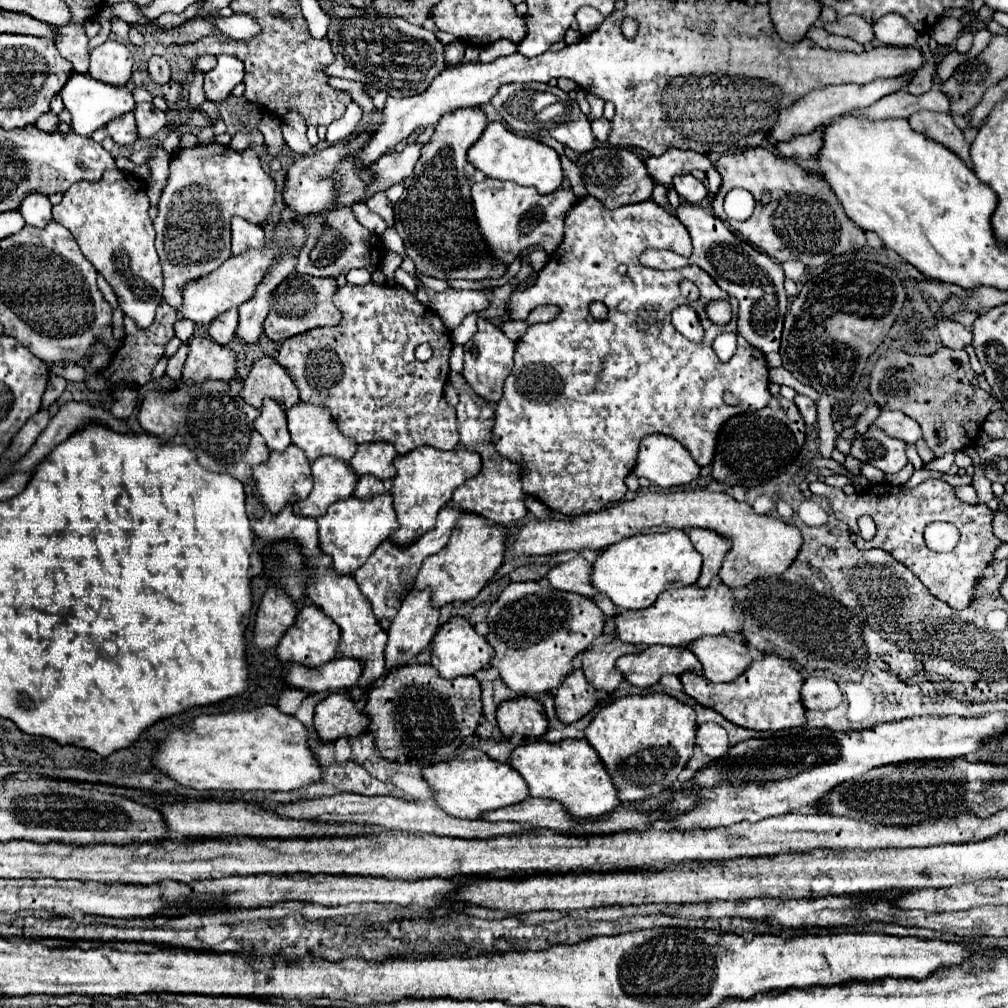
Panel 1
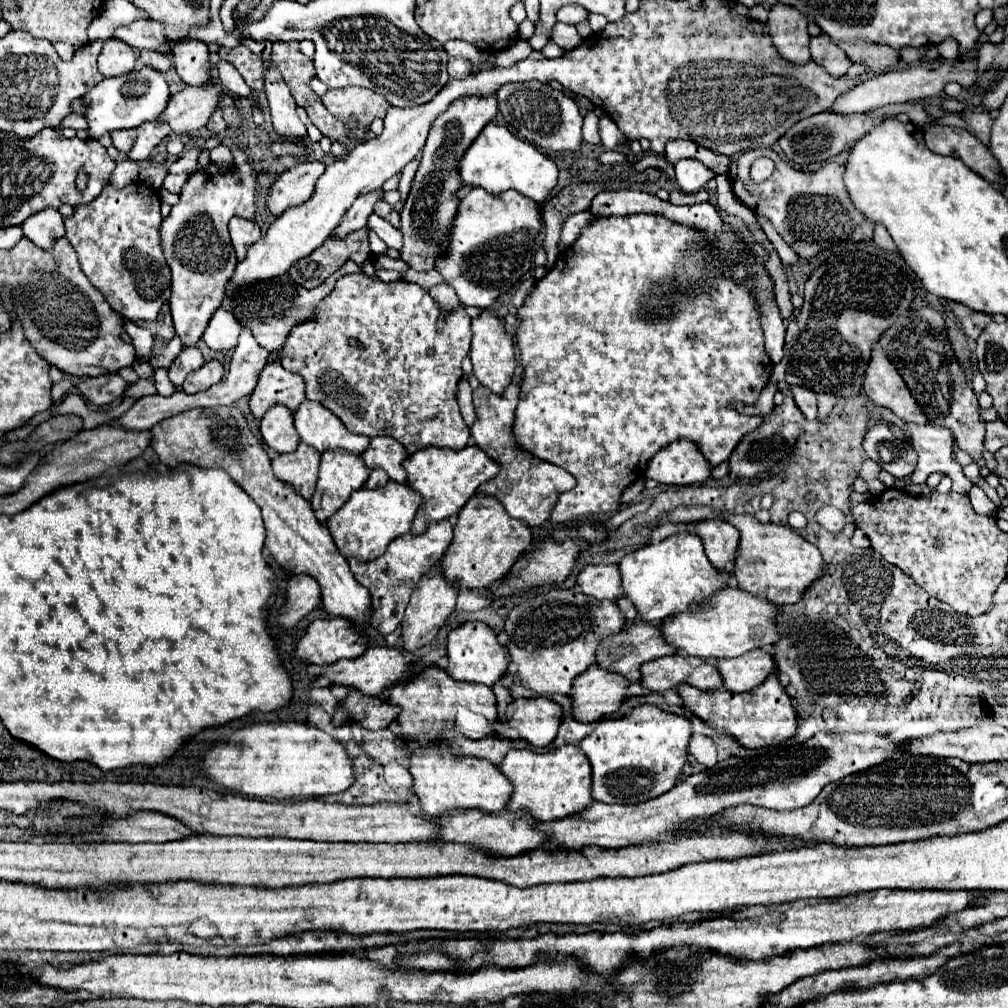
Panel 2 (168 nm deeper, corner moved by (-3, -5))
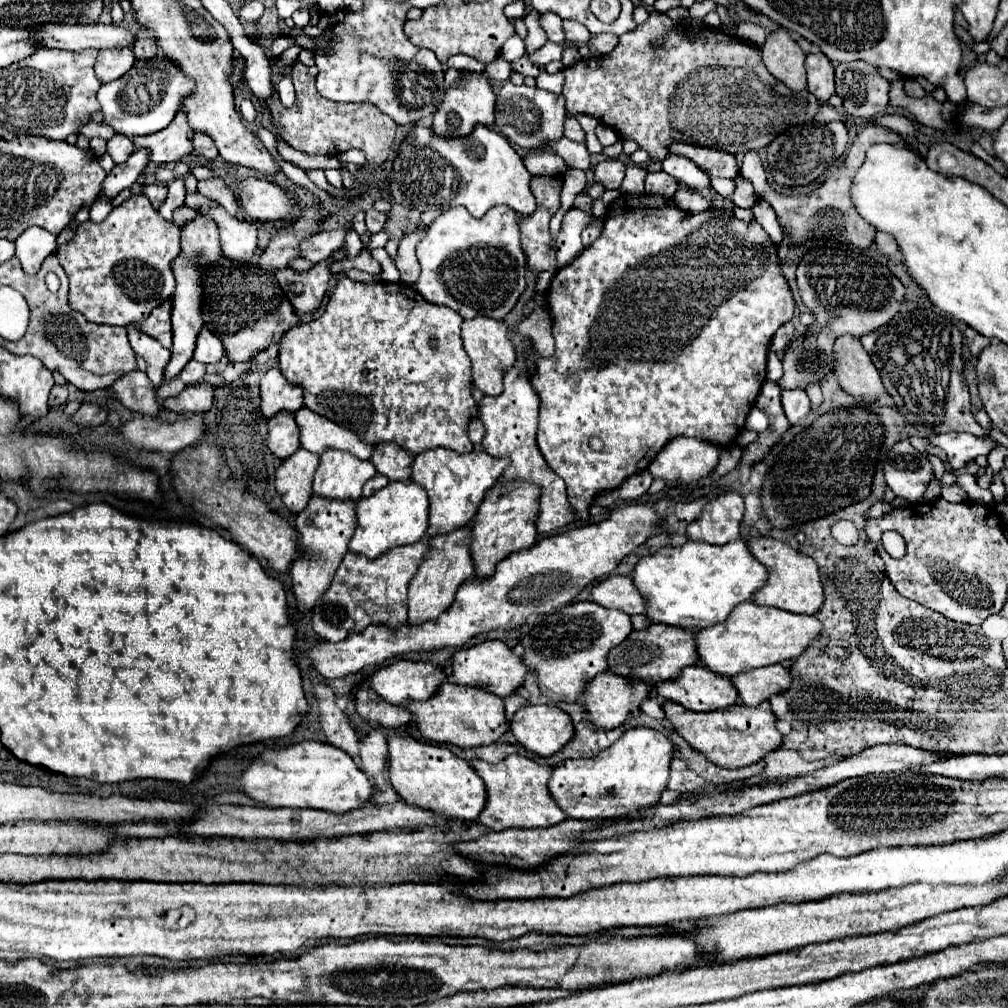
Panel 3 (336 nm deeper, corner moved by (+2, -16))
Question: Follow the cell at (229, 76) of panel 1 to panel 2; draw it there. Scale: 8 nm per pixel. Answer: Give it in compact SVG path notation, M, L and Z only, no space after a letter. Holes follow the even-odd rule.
M211 81L203 87L185 87L171 95L161 121L167 121L177 135L191 135L199 127L207 125L209 117L219 105L223 93L221 81Z

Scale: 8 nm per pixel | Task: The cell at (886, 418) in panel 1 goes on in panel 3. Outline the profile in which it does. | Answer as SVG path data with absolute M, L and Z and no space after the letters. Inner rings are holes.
M948 432L930 438L930 444L940 448L948 456L948 464L952 468L962 468L968 460L976 460L978 456L988 456L990 450L998 446L990 434L974 436L968 432Z

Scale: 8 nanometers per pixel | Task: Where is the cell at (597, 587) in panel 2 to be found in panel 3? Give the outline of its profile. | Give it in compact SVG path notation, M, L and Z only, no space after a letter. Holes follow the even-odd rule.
M608 576L592 588L592 600L604 608L616 608L626 614L646 614L646 598L634 588L630 576Z

